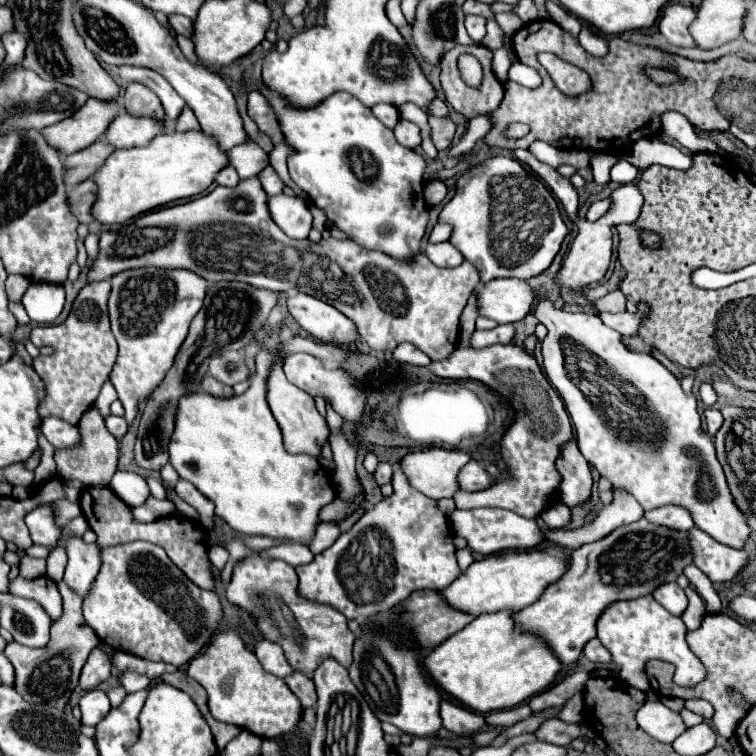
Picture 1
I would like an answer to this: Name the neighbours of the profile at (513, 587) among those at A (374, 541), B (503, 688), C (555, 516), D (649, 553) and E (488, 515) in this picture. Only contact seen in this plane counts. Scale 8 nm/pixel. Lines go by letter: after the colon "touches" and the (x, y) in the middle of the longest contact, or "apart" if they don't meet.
A: touches (450, 582)
B: touches (494, 611)
C: apart
D: touches (544, 589)
E: touches (516, 550)

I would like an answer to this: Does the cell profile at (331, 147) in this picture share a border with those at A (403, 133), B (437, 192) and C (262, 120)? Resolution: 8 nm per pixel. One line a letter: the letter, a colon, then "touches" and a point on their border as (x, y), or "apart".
A: touches (399, 142)
B: touches (423, 194)
C: touches (273, 109)

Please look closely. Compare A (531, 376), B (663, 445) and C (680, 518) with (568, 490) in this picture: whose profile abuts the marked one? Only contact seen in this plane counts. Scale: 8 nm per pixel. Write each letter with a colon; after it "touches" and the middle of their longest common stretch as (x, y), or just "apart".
A: touches (557, 468)
B: touches (581, 452)
C: apart

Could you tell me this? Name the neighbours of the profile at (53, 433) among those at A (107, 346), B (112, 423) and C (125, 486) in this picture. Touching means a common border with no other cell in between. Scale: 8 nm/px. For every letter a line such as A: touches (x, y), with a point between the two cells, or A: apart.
A: touches (61, 418)
B: apart
C: apart

